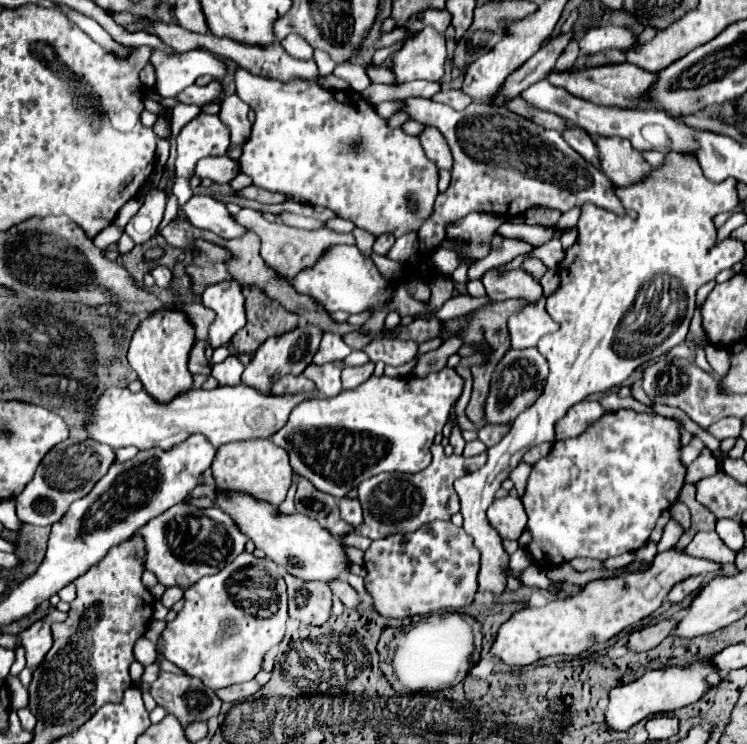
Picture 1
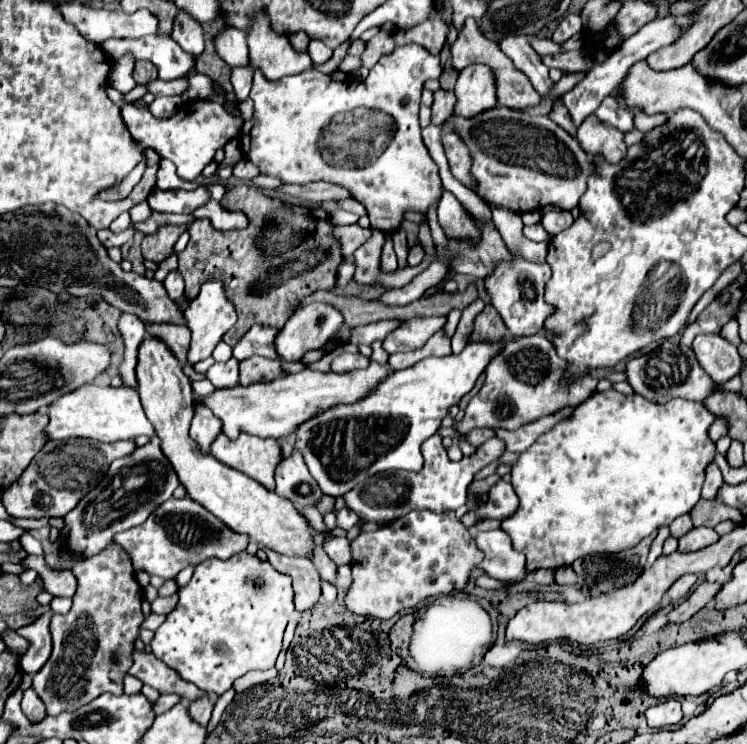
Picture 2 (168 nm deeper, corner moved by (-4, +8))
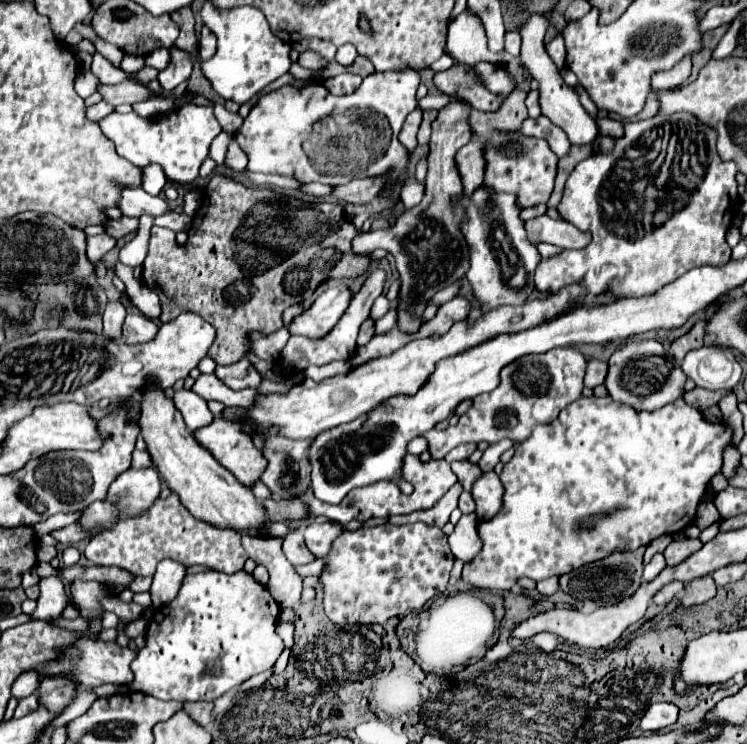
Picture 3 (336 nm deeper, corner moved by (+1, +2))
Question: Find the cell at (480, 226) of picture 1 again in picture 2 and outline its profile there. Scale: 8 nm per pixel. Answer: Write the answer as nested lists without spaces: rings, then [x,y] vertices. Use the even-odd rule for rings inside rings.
[[[443,191],[440,198],[438,220],[448,238],[458,238],[458,240],[470,238],[472,242],[478,240],[478,228],[474,226],[468,210],[448,191]]]

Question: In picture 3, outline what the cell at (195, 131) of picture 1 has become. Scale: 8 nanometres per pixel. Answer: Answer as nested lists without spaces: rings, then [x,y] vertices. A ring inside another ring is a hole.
[[[185,104],[159,118],[141,118],[135,112],[119,114],[113,112],[99,122],[103,134],[111,138],[117,146],[117,154],[127,158],[131,164],[145,168],[149,164],[159,164],[167,178],[177,184],[193,184],[199,176],[203,160],[209,156],[209,144],[221,132],[221,126],[209,106]]]

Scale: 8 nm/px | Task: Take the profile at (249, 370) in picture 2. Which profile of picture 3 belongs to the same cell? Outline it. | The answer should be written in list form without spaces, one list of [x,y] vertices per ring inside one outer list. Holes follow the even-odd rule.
[[[241,358],[239,362],[231,364],[231,366],[217,366],[215,374],[231,388],[231,390],[245,390],[245,388],[253,388],[257,390],[257,386],[261,384],[261,376],[255,370],[255,366],[247,360]]]

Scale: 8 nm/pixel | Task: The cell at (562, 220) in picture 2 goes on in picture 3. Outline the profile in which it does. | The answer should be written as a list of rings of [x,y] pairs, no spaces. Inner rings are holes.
[[[547,214],[525,222],[525,230],[527,230],[531,242],[535,242],[535,244],[549,242],[559,248],[583,248],[585,244],[589,244],[589,234],[577,230],[569,222],[553,220]]]

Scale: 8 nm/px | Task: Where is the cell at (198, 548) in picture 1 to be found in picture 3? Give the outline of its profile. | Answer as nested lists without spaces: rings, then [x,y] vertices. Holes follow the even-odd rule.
[[[171,494],[167,500],[159,498],[145,514],[123,520],[111,530],[93,536],[89,546],[85,548],[85,556],[91,564],[119,566],[135,576],[153,576],[157,564],[165,558],[171,558],[183,566],[203,564],[211,570],[227,574],[243,570],[243,564],[247,560],[247,554],[241,546],[241,534],[233,530],[219,530],[193,518],[187,508],[179,504],[179,498],[175,494]]]

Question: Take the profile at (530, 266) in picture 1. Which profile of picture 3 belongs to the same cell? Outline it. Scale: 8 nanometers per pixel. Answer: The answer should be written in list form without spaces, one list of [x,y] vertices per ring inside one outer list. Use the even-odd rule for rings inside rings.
[[[471,140],[457,152],[457,170],[463,182],[463,194],[471,196],[483,182],[485,158],[483,158],[483,142]]]

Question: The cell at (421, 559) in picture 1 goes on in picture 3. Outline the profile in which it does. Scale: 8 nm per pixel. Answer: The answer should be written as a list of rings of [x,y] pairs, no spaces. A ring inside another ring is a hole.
[[[425,522],[405,526],[381,524],[375,528],[359,528],[353,532],[347,530],[333,542],[333,548],[327,554],[327,568],[321,574],[325,590],[325,614],[335,624],[385,624],[389,618],[405,614],[407,610],[419,610],[429,598],[443,594],[449,584],[453,562],[455,558],[449,550],[443,530]]]

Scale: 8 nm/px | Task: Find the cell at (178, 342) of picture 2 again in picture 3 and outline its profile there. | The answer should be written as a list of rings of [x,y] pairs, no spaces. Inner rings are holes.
[[[133,312],[127,314],[125,324],[123,324],[123,342],[125,344],[141,344],[141,342],[151,342],[157,336],[159,326],[149,320],[147,316]]]

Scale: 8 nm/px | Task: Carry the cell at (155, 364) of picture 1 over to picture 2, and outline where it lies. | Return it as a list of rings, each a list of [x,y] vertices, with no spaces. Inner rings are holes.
[[[148,338],[140,344],[136,376],[142,408],[152,422],[156,436],[160,438],[164,456],[172,464],[188,496],[204,506],[210,514],[218,516],[218,520],[222,520],[230,530],[248,534],[260,546],[290,556],[310,558],[310,526],[306,518],[302,518],[302,514],[290,504],[290,500],[282,500],[276,492],[264,488],[246,474],[218,462],[210,452],[202,452],[202,448],[188,436],[190,420],[194,416],[194,392],[190,388],[188,376],[182,372],[180,362],[162,342]]]

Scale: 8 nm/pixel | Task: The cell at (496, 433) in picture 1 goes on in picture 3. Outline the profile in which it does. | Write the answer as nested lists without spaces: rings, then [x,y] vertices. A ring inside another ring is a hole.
[[[461,444],[461,446],[453,448],[453,450],[445,456],[445,460],[447,460],[447,462],[453,462],[453,460],[465,460],[465,458],[469,458],[475,450],[477,450],[477,444]]]

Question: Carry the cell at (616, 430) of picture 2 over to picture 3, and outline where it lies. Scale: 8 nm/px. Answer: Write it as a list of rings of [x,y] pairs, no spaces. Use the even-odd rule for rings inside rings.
[[[589,396],[589,398],[579,398],[573,404],[569,404],[567,408],[561,410],[561,414],[549,422],[549,424],[537,424],[533,434],[521,442],[515,448],[513,458],[505,464],[503,474],[501,474],[501,482],[505,486],[505,496],[503,496],[503,508],[497,516],[493,516],[491,520],[479,522],[477,530],[479,536],[483,540],[483,550],[481,554],[471,562],[465,564],[463,568],[463,582],[479,588],[479,590],[509,590],[509,592],[517,592],[519,578],[531,578],[535,582],[545,580],[549,576],[561,576],[567,574],[587,562],[595,562],[595,560],[603,560],[605,556],[613,554],[615,550],[637,550],[639,546],[647,546],[653,538],[663,536],[663,534],[675,534],[685,530],[693,520],[695,520],[695,512],[699,506],[699,500],[703,496],[703,492],[707,490],[707,484],[711,480],[713,474],[717,474],[721,470],[721,452],[723,448],[731,442],[731,428],[727,424],[711,424],[707,422],[707,418],[685,404],[685,400],[675,400],[659,410],[647,412],[647,410],[635,410],[631,406],[625,404],[617,404],[613,402],[609,396],[605,398],[597,398],[597,396]],[[591,518],[593,526],[583,526],[583,522]]]

